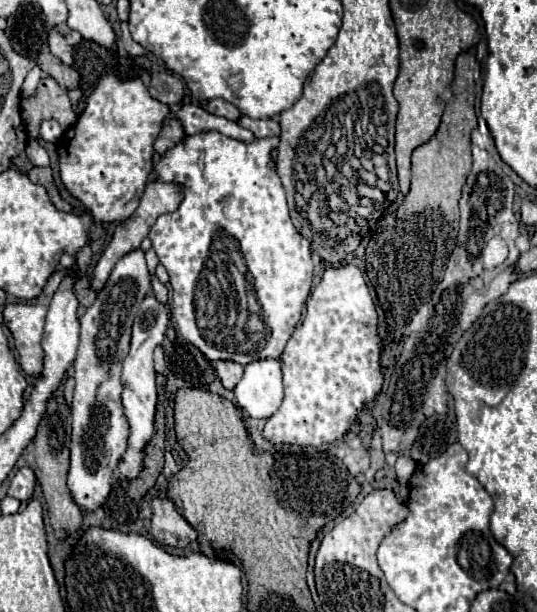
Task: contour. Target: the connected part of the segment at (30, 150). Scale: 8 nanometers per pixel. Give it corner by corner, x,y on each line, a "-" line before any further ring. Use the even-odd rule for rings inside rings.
35,139
27,141
27,157
33,165
43,165
43,167
49,165
49,157
45,157
45,149

